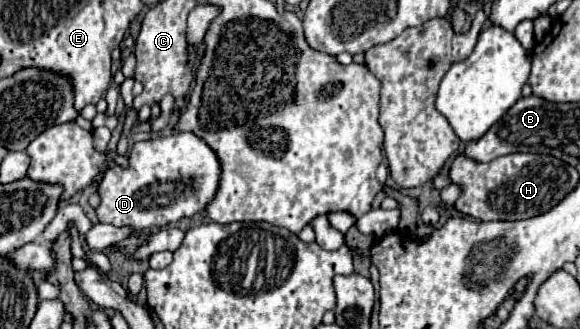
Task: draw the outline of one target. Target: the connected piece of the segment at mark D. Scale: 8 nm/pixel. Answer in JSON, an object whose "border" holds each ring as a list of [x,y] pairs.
{"border":[[[191,131],[135,143],[129,151],[129,161],[129,169],[109,167],[97,189],[101,197],[97,217],[101,223],[117,227],[131,225],[135,231],[151,225],[165,227],[181,217],[193,217],[205,211],[217,195],[221,161],[217,153]]]}

